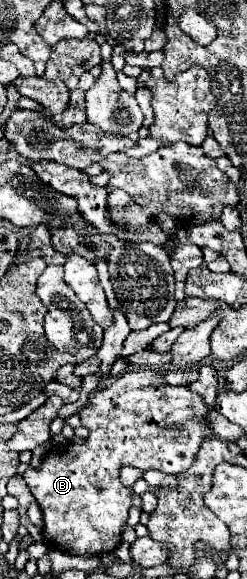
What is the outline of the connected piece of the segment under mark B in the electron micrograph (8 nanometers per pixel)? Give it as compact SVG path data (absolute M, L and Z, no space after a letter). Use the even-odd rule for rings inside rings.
M153 370L125 372L113 378L111 386L97 390L87 406L79 412L81 424L89 430L85 444L57 444L51 448L47 458L41 462L39 470L31 466L23 474L35 500L43 510L43 534L45 542L53 550L69 554L105 554L113 552L121 542L123 526L127 524L127 510L131 504L131 488L125 488L119 480L119 470L123 466L135 466L141 470L159 470L165 474L181 474L193 462L207 436L213 428L205 420L207 404L187 386L169 386L163 374Z

